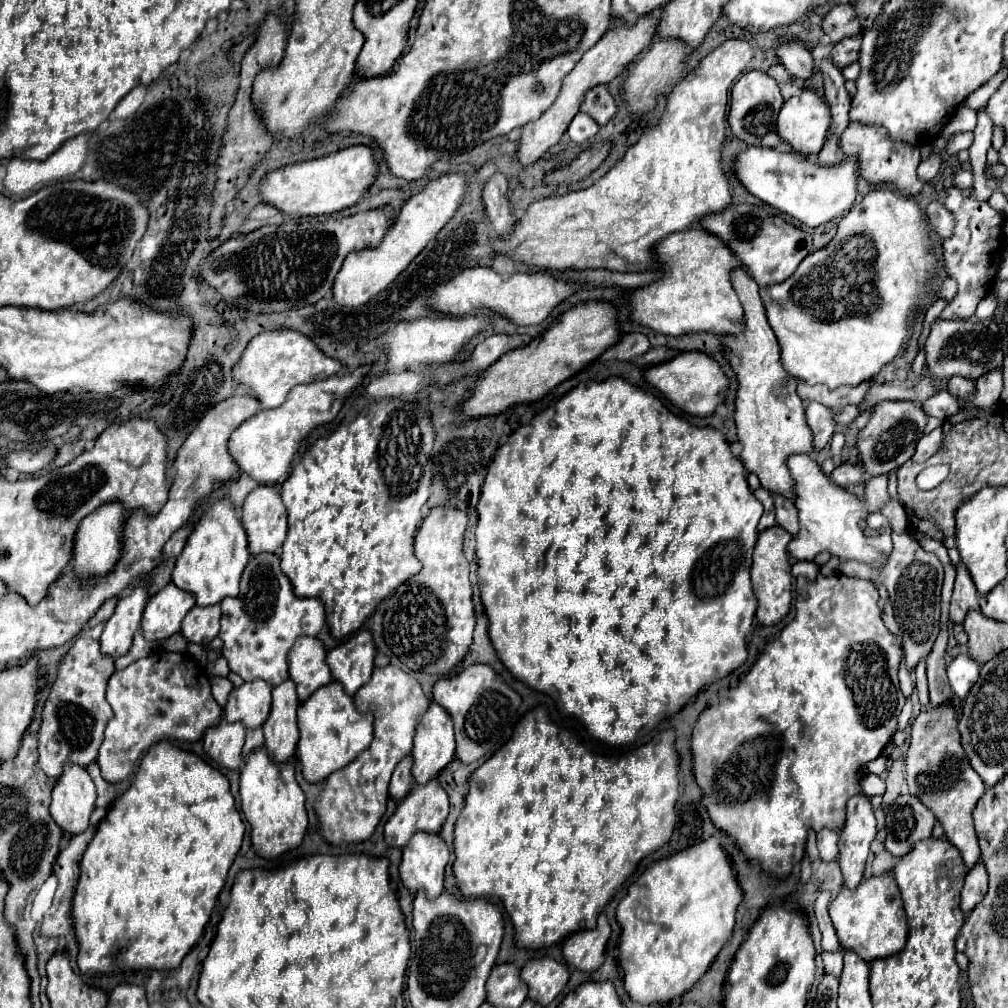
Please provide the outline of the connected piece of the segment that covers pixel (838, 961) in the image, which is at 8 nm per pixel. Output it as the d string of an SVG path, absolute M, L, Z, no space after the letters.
M822 952L822 960L824 960L824 970L826 972L834 972L834 976L840 976L840 972L842 972L842 954Z

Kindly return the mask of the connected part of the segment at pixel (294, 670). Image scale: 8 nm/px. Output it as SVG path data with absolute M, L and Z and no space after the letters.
M302 636L288 652L288 676L296 682L300 702L314 690L332 682L332 672L326 664L326 648L318 638Z

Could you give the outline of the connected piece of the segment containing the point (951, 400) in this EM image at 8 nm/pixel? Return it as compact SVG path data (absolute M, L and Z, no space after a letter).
M940 390L932 398L928 398L922 404L922 408L928 416L936 416L936 418L944 420L948 416L954 416L954 412L958 412L960 406L958 406L958 400L954 396L950 396L948 390Z

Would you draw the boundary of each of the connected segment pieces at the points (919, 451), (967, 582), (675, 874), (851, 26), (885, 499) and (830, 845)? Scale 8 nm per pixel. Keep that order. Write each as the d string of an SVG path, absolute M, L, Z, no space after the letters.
M936 428L930 434L920 438L920 442L916 446L916 454L912 456L912 460L914 462L926 462L930 456L940 452L940 448L942 448L942 430Z
M962 562L956 564L956 582L954 582L954 594L950 600L950 620L954 624L962 624L970 608L978 610L978 600L980 600L980 594L974 586L970 572Z
M714 836L702 840L702 844L694 844L694 848L652 862L630 886L630 892L616 910L616 918L622 926L618 960L624 970L624 988L628 996L638 1004L652 1004L670 1002L690 990L710 968L722 946L732 938L734 916L742 898L744 892L738 886L728 852L714 840Z
M836 4L824 18L822 22L824 32L828 34L828 38L836 44L842 38L854 36L862 32L862 22L858 12L854 10L854 4Z
M886 474L884 476L874 476L866 482L864 502L866 502L866 514L868 512L880 512L880 508L890 502L888 476Z
M822 828L818 832L818 850L824 862L832 862L838 858L838 834L830 828Z

